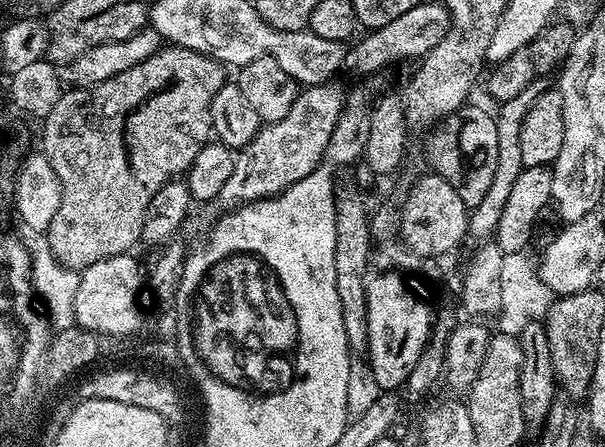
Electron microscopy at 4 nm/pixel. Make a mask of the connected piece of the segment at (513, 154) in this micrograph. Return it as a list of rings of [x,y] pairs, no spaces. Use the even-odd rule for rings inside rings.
[[[536,76],[520,94],[510,98],[508,101],[499,105],[500,109],[496,112],[496,124],[495,130],[497,131],[497,143],[498,143],[498,155],[497,165],[494,170],[494,179],[490,182],[490,187],[486,190],[485,197],[479,202],[478,206],[471,209],[469,213],[469,235],[474,238],[478,238],[477,241],[486,242],[489,241],[497,230],[498,221],[501,217],[501,213],[505,207],[507,197],[511,191],[512,185],[519,174],[521,174],[525,165],[522,158],[522,146],[521,146],[521,128],[522,122],[525,121],[526,114],[531,110],[534,102],[539,96],[549,90],[549,80],[544,76]]]

